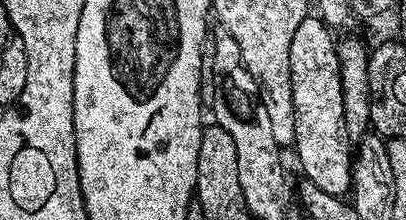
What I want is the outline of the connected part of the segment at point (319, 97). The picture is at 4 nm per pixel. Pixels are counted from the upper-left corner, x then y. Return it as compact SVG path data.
M307 16L291 39L291 92L295 100L295 140L292 149L297 150L297 162L302 170L300 173L309 178L311 184L323 188L323 192L341 198L348 195L353 188L353 159L347 124L343 116L341 65L333 34L334 31L326 26L320 17Z

